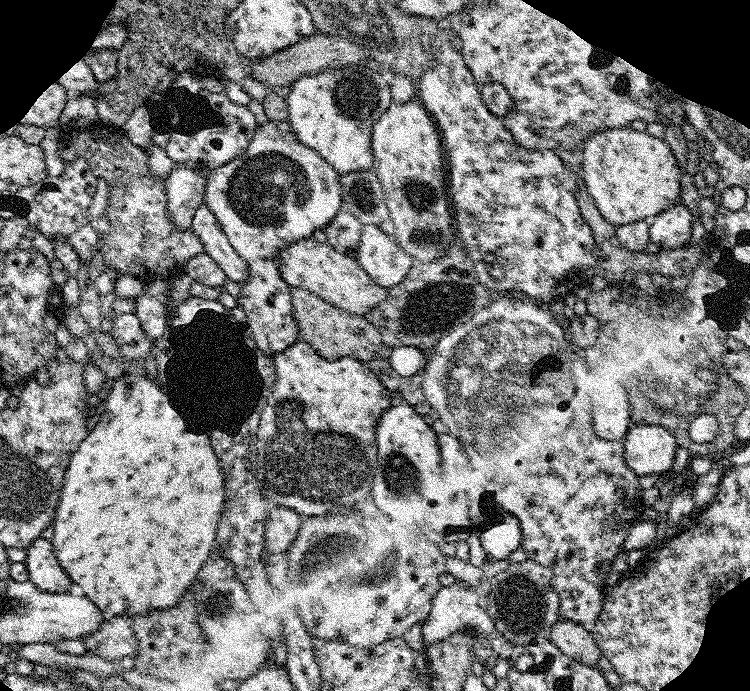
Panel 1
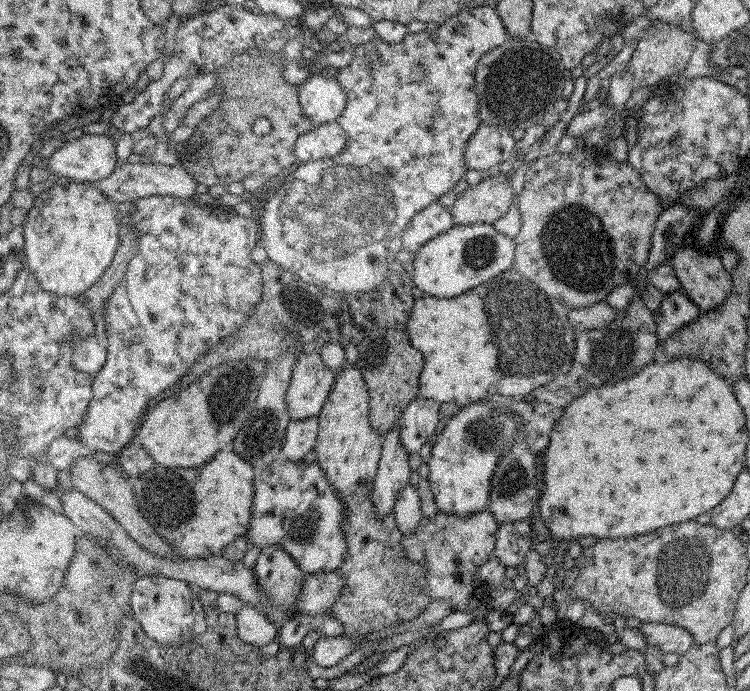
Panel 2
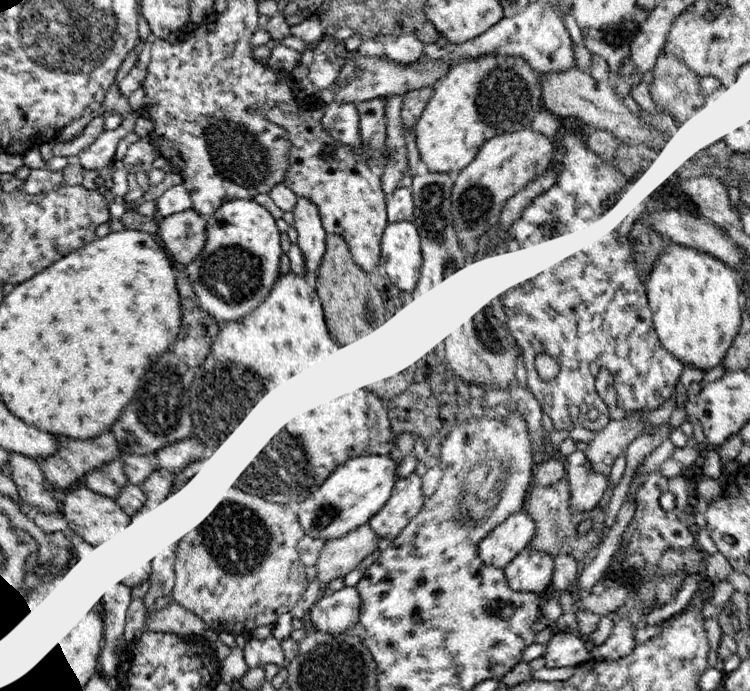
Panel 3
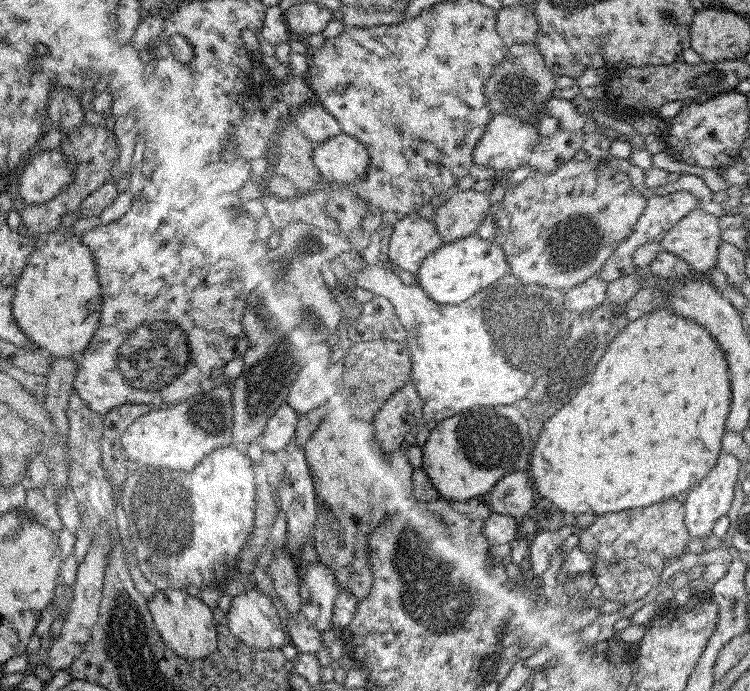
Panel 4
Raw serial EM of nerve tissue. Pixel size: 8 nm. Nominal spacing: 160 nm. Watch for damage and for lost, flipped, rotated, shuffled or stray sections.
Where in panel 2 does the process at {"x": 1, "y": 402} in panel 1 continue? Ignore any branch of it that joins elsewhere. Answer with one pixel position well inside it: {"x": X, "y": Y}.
{"x": 670, "y": 638}

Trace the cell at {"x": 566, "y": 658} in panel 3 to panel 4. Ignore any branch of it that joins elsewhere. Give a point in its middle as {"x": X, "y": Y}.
{"x": 306, "y": 19}

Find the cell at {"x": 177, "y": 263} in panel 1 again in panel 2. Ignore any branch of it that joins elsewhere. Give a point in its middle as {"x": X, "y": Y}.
{"x": 380, "y": 589}

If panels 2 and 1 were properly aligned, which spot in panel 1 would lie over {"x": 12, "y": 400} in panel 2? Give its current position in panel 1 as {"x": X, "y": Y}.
{"x": 508, "y": 25}

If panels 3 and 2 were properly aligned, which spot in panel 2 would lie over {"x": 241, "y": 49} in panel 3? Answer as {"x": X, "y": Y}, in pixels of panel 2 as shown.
{"x": 370, "y": 677}

